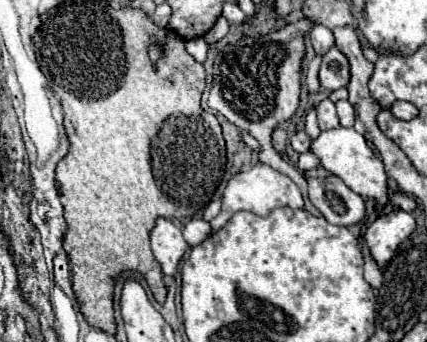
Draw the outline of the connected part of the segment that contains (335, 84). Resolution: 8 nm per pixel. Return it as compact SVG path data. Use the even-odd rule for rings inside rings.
M334 47L322 57L322 67L320 67L320 83L328 91L346 87L350 83L350 63L346 55Z

